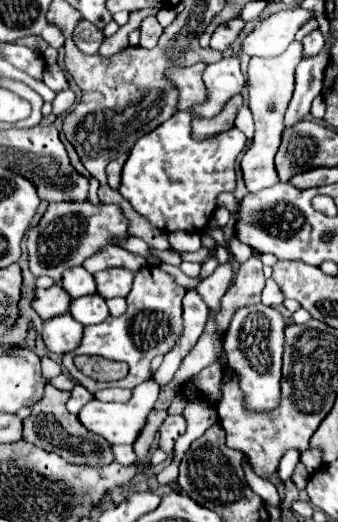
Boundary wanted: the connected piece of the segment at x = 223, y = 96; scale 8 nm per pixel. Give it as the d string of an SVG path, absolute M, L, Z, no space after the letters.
M232 55L214 65L208 65L204 71L204 83L208 87L208 101L204 105L196 105L192 113L212 117L246 85L246 79L240 71L240 57Z

